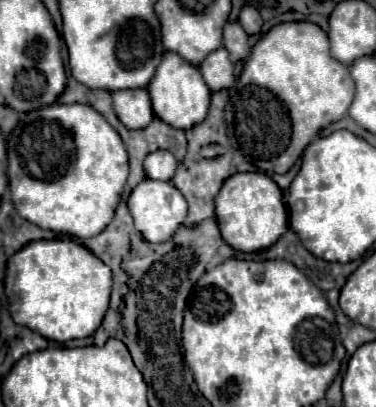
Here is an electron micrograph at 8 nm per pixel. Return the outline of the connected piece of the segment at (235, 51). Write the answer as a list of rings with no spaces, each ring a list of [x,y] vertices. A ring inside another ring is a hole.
[[[227,22],[223,28],[223,44],[231,54],[233,62],[241,62],[249,54],[249,36],[239,26],[239,22]]]

